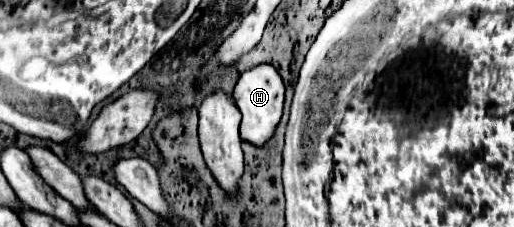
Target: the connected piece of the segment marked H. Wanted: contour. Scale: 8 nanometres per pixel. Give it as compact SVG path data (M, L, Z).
M257 64L239 76L237 86L233 90L233 98L243 114L243 120L241 120L241 138L243 140L247 140L255 146L263 146L271 138L271 134L283 114L283 96L285 96L283 80L271 64Z

